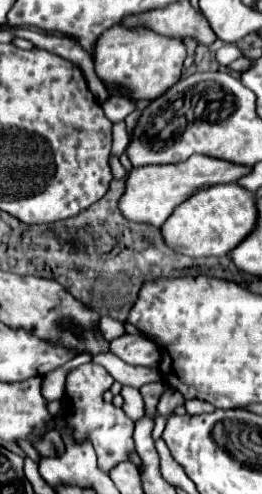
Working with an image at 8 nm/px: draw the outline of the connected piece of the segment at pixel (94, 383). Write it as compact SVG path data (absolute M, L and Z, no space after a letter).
M91 362L91 364L71 370L67 374L67 388L65 388L65 394L71 400L69 414L65 412L65 422L71 428L71 436L77 444L91 442L91 446L95 448L95 454L97 454L97 466L105 474L109 474L117 464L129 462L131 460L129 456L135 452L133 420L127 418L127 414L121 408L107 404L103 400L103 392L109 390L113 382L115 382L113 376L103 366Z

